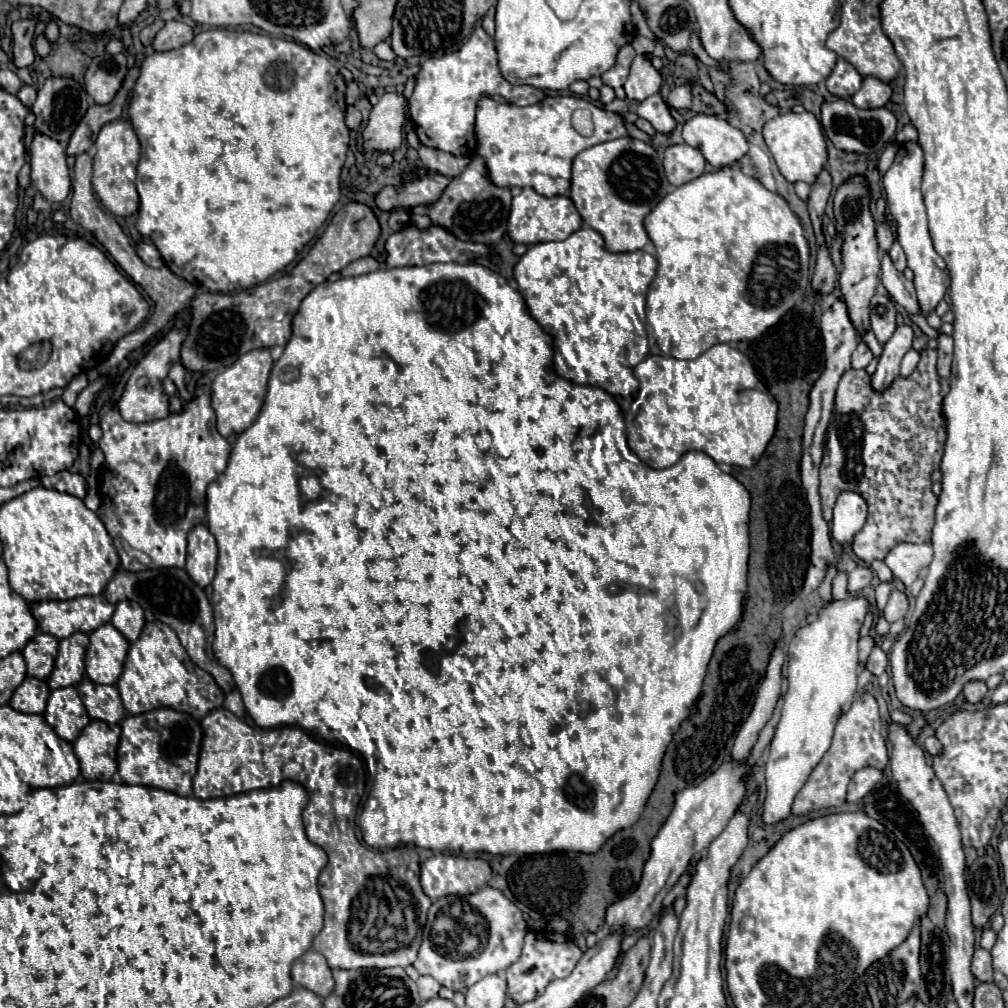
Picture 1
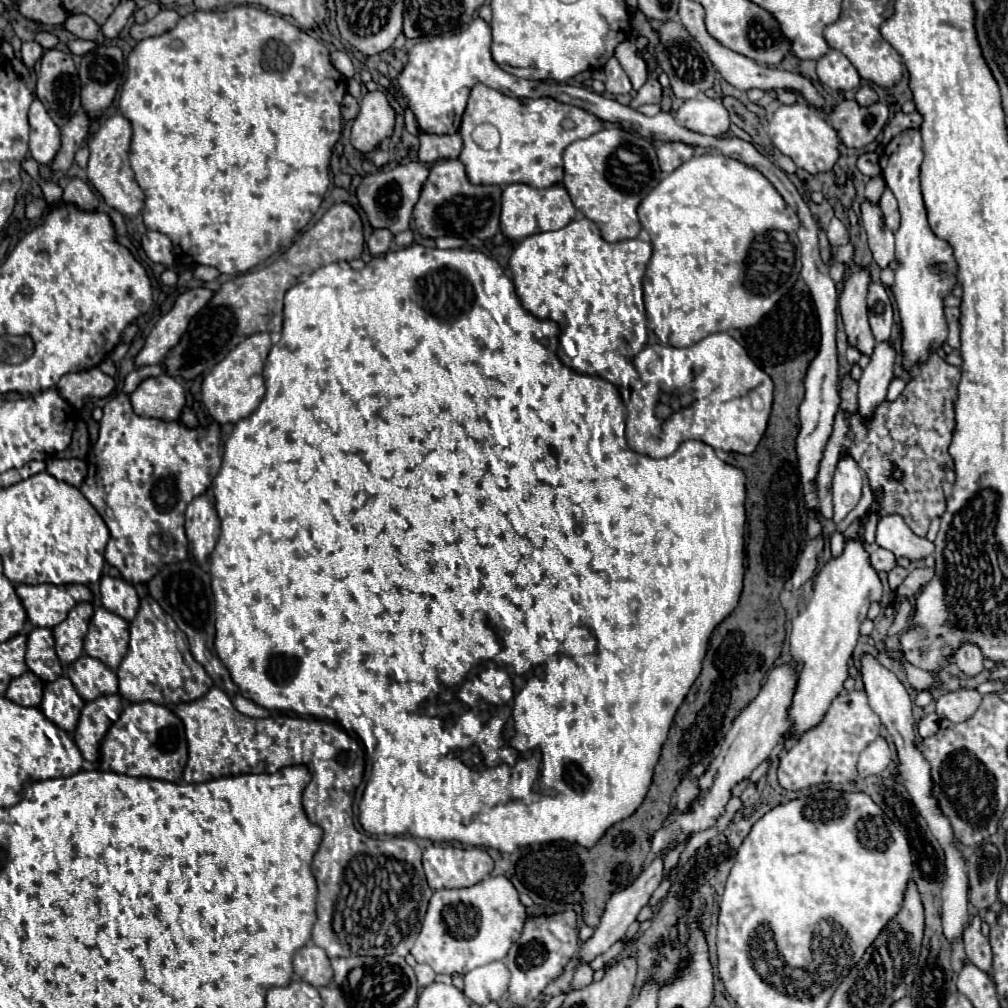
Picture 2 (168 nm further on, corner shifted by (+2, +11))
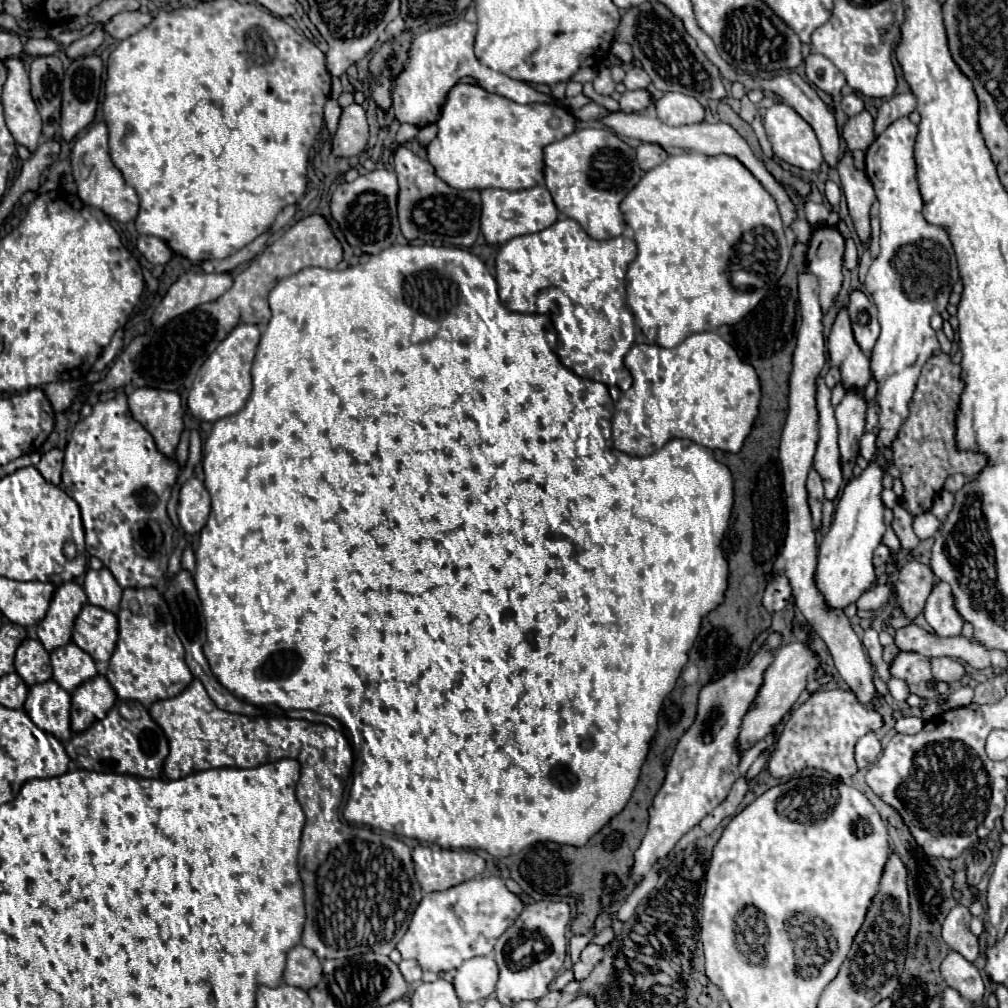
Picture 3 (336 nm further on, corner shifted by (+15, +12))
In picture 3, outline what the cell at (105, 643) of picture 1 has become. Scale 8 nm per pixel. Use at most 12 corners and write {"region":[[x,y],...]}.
{"region":[[85,604],[73,642],[107,662],[117,642],[117,616]]}

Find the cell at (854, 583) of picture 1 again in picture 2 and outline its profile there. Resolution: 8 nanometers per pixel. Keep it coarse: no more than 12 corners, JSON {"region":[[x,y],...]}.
{"region":[[870,545],[870,563],[876,571],[894,569],[896,557],[890,551]]}

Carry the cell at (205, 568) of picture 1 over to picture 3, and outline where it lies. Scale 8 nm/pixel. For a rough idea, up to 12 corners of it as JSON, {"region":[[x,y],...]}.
{"region":[[197,476],[179,490],[179,522],[197,534],[211,512],[209,492]]}

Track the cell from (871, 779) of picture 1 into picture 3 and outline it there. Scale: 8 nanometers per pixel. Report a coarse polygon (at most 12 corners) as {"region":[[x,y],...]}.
{"region":[[873,732],[855,746],[859,768],[867,768],[879,754],[881,742]]}

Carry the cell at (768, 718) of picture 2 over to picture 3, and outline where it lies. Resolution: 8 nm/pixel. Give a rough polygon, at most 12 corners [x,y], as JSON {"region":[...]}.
{"region":[[805,642],[775,652],[739,748],[763,740],[817,672]]}

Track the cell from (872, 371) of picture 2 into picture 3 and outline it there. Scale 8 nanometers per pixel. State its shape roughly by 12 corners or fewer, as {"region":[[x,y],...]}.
{"region":[[847,392],[835,408],[841,462],[859,450],[867,404]]}

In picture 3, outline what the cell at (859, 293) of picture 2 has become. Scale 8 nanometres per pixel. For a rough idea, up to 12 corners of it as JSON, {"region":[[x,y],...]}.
{"region":[[847,308],[827,338],[843,388],[863,392],[869,360],[853,338]]}

